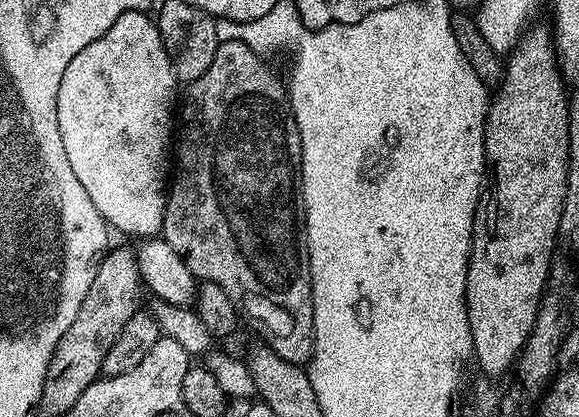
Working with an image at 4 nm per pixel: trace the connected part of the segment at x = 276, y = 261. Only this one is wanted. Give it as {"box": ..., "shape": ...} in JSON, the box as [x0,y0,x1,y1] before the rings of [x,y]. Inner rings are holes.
{"box":[162,40,314,364],"shape":[[[238,40],[221,42],[220,47],[214,52],[214,60],[210,60],[210,68],[206,68],[206,72],[202,72],[202,76],[198,76],[198,80],[187,83],[186,90],[188,90],[188,95],[184,98],[184,127],[181,130],[179,127],[178,141],[174,146],[174,158],[176,154],[176,162],[180,165],[180,171],[177,172],[176,179],[173,182],[171,179],[170,189],[166,194],[162,236],[170,244],[170,248],[174,248],[174,252],[178,252],[178,256],[186,264],[186,268],[190,268],[192,277],[200,280],[200,190],[212,190],[214,192],[214,200],[216,200],[216,208],[222,214],[222,220],[224,220],[226,228],[230,230],[230,236],[232,236],[234,246],[236,246],[236,250],[240,254],[240,260],[246,266],[246,288],[244,288],[244,292],[246,292],[248,300],[236,301],[237,307],[244,314],[252,318],[257,318],[260,321],[260,326],[264,329],[263,341],[278,356],[282,356],[282,360],[304,364],[312,356],[314,308],[312,307],[312,277],[310,276],[310,268],[308,267],[305,223],[302,221],[302,195],[298,185],[300,180],[302,140],[298,132],[298,124],[292,115],[292,108],[288,105],[288,92],[285,79],[283,77],[279,78],[264,62],[267,61],[261,55],[255,54],[250,47]],[[250,296],[258,296],[258,304],[250,304],[252,302]]]}

